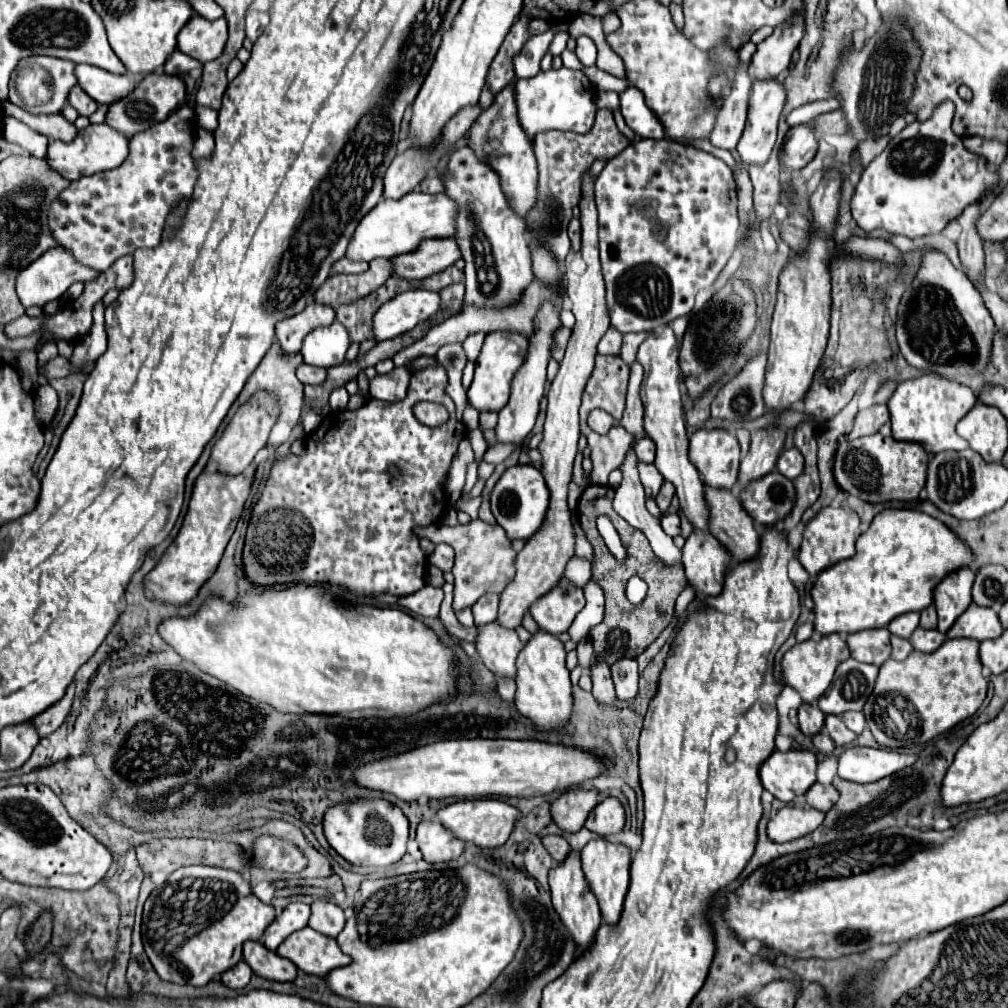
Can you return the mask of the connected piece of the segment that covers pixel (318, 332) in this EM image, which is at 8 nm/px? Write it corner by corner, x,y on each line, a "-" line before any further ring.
334,320
330,326
312,330
302,344
302,356
312,366
336,366
342,364
350,346
350,336
344,324

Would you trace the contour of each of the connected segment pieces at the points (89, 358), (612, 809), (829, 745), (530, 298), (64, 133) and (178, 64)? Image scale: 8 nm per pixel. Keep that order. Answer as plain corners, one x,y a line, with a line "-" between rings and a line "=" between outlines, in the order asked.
98,302
92,310
94,324
84,336
84,342
78,342
72,354
72,364
82,368
86,362
94,362
106,350
106,328
104,328
104,304
=
604,798
590,812
590,816
586,820
586,828
600,836
610,836
610,834
620,832
624,828
624,822
626,822
626,812
624,812
624,806
620,804
620,800
=
820,732
820,734
814,736
814,746
816,746
824,756
832,756
832,752
834,752
834,748
836,748
836,744
828,738
826,732
=
536,278
530,282
530,286
524,290
522,298
518,304
512,304
512,306
506,306
506,308
488,308
488,306
476,306
476,304
470,304
466,306
460,314
448,318
446,322
434,326
422,340
414,342
412,346
408,348
402,348
392,360
396,366
404,366
406,362
418,358
418,356
434,356
438,352
440,346
444,344
456,344
456,342
464,342
470,334
476,334
476,332
484,332
484,334
490,334
490,332
498,332
498,330
504,330
504,332
518,332
518,334
524,334
524,336
534,336
534,318
536,318
536,312
540,308
540,304
544,300
554,300
558,298
558,290
556,288
550,288
550,286
544,286
542,282
538,282
=
10,102
4,110
6,110
6,116
18,118
26,126
30,126
34,132
44,134
52,140
70,142
78,136
78,128
72,122
68,122
60,112
58,114
30,114
30,112
26,112
26,110
10,104
=
174,50
174,54
166,60
166,64
164,64
164,70
168,72
168,74
186,74
186,72
190,72
190,70
194,70
194,68
200,68
202,64
198,62
198,60
194,60
194,58
190,58
190,56
186,56
184,52
180,52
180,50

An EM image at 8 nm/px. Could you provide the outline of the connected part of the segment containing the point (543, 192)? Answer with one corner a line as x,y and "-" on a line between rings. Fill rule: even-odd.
602,108
596,112
596,120
590,132
574,134
562,130
548,130
534,136
534,152
538,160
538,200
528,220
528,238
540,246
546,246
556,260
564,260
570,252
568,224
572,220
572,208
582,200
582,174
594,164
594,160
610,160
622,152
630,140
616,128
612,112

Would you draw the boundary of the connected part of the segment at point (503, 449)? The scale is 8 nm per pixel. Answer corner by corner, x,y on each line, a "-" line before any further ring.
502,444
502,446
496,446
496,448
488,448
486,454
484,454
484,462
496,466
496,464
504,462
504,458
506,458
512,450
514,450
514,446
510,446
510,444

